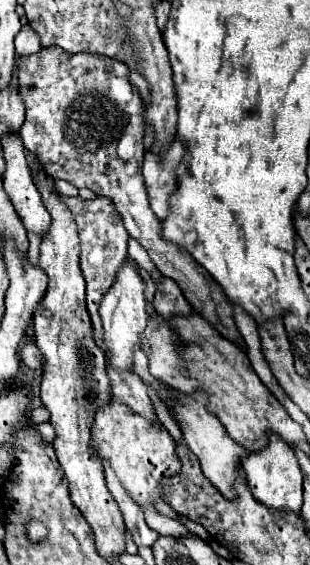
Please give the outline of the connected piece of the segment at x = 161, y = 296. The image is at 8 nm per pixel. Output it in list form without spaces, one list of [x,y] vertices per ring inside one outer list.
[[[162,277],[162,281],[156,285],[156,293],[154,293],[152,305],[164,317],[190,315],[190,311],[192,311],[190,303],[184,299],[180,287],[168,277]]]

